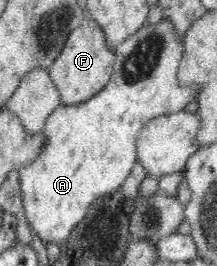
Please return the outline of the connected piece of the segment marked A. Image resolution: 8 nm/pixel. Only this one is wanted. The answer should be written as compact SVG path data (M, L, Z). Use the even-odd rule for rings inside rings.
M163 16L153 24L143 23L141 28L117 43L112 75L99 92L93 93L87 100L57 105L53 109L45 124L44 132L49 140L43 152L19 170L29 230L39 236L44 245L63 244L95 198L103 194L119 194L125 177L137 159L137 134L149 119L183 110L195 96L200 96L201 85L182 85L177 78L178 65L183 56L183 40L171 17Z

